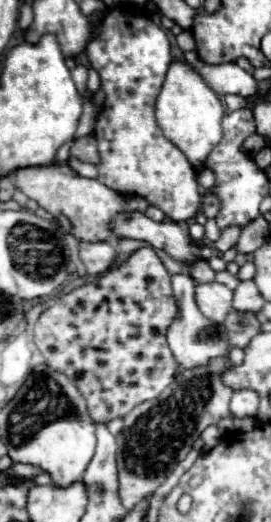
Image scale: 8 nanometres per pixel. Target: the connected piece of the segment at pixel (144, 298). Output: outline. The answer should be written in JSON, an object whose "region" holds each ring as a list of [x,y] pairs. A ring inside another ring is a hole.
{"region":[[[139,248],[127,260],[95,280],[59,296],[35,322],[35,344],[45,356],[47,366],[63,372],[73,380],[83,398],[87,400],[89,416],[95,424],[127,416],[137,404],[157,398],[177,376],[177,360],[169,352],[165,332],[175,320],[177,304],[171,288],[171,274],[159,260],[153,248]]]}

